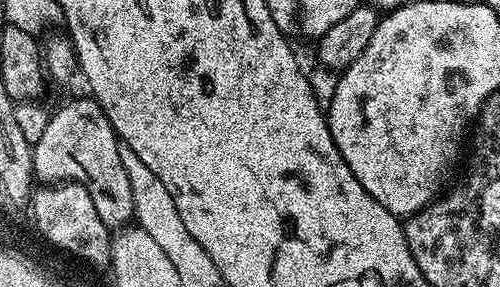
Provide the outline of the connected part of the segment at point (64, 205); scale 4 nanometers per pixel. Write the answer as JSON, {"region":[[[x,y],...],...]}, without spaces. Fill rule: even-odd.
{"region":[[[56,182],[51,186],[40,186],[30,197],[32,216],[36,219],[36,228],[56,248],[85,260],[85,265],[93,269],[104,270],[112,262],[113,233],[98,218],[98,206],[90,198],[90,190],[75,182]]]}

